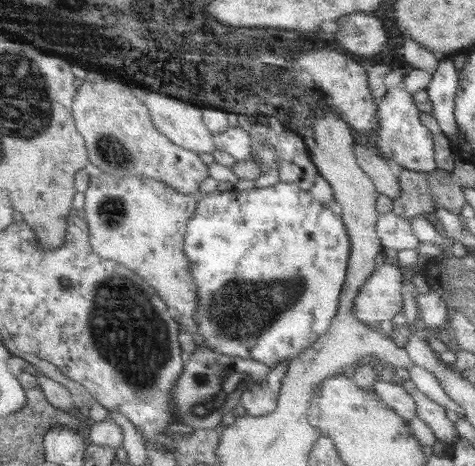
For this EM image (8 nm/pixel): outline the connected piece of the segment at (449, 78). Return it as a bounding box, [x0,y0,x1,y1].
[427,56,459,142]

